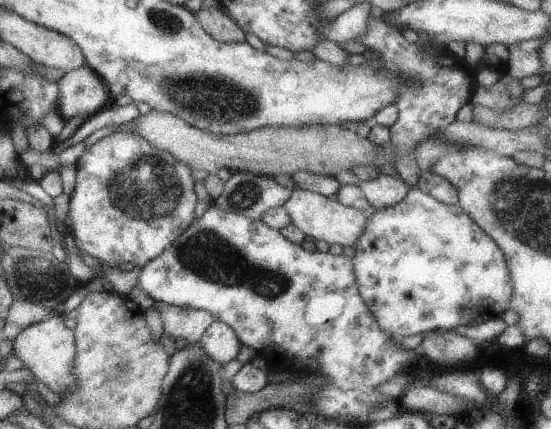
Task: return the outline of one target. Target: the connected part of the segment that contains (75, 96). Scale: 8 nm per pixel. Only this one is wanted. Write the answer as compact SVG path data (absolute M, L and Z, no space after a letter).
M84 65L64 73L57 81L57 84L59 89L57 112L64 119L69 119L69 121L75 115L82 115L84 113L89 113L92 116L113 103L109 89L90 66Z

